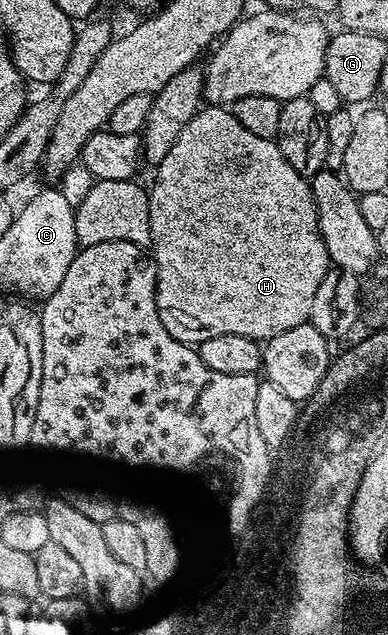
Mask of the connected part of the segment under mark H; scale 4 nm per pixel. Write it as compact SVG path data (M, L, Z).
M211 106L198 111L196 116L192 116L192 120L188 120L188 124L184 124L184 132L180 132L180 136L176 140L176 144L172 144L172 148L168 152L168 156L164 156L164 160L156 168L158 174L154 178L154 187L149 187L148 193L150 196L150 223L152 224L152 257L155 266L158 268L158 315L162 317L162 322L168 328L168 332L174 338L179 338L187 344L197 344L208 340L212 336L224 336L225 334L235 334L236 336L248 336L265 340L280 336L280 332L288 332L288 328L296 328L303 325L309 319L312 312L312 299L316 297L316 288L320 288L320 280L324 280L324 276L330 269L332 263L328 256L328 248L322 239L320 232L320 224L318 223L318 213L316 212L316 204L314 203L314 192L311 183L307 181L303 175L296 172L296 168L292 168L292 164L288 164L288 160L284 160L284 156L280 152L277 141L264 136L256 136L256 132L248 132L248 128L244 128L244 124L240 124L240 120L236 120L236 116L226 106Z

